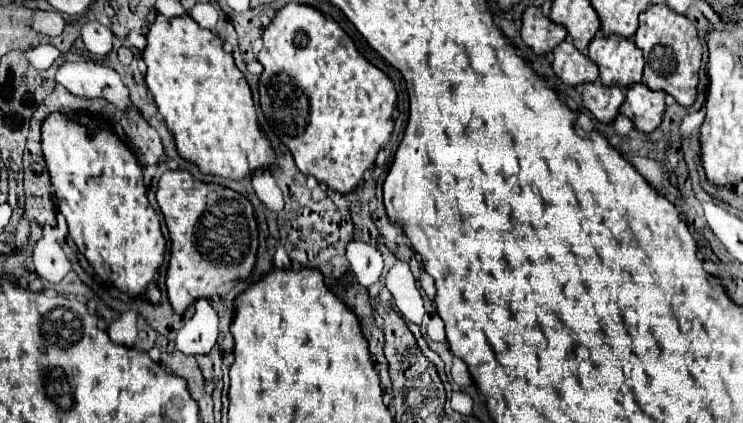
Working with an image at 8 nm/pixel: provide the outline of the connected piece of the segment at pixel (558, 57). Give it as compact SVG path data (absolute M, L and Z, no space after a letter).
M562 41L554 51L552 69L556 77L570 87L576 87L580 83L596 83L598 81L598 67L584 55L570 45L570 41Z

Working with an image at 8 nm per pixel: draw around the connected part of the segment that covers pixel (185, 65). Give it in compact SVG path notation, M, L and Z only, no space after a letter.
M158 13L146 39L148 45L142 53L142 59L148 65L146 83L156 99L160 115L174 135L180 157L194 163L202 173L220 175L234 181L252 177L258 169L272 169L276 165L274 151L268 137L260 131L250 87L242 71L234 65L232 55L222 49L220 37L208 29L202 29L190 15L166 19Z

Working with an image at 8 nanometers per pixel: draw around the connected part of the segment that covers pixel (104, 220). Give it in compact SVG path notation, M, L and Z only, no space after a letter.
M52 113L48 119L46 119L46 125L42 125L42 151L44 151L44 159L46 159L46 165L48 165L48 171L50 171L50 181L54 185L54 191L56 191L56 199L58 199L58 211L66 217L68 221L68 235L70 239L74 241L78 253L82 253L88 263L92 265L92 269L108 283L112 283L118 291L126 293L128 297L136 297L136 295L142 295L146 293L150 281L154 279L156 271L160 269L162 261L164 261L164 251L166 251L166 239L160 231L160 221L158 221L158 215L156 211L152 209L150 201L146 199L146 185L144 185L144 179L142 179L142 167L138 165L134 153L130 151L130 147L112 131L100 131L98 135L90 135L80 123L76 121L70 121L66 115L58 115L58 113Z

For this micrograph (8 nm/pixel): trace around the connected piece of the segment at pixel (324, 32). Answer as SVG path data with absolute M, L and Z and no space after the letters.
M284 5L264 29L262 41L264 47L258 53L258 61L264 65L264 73L260 75L260 105L264 117L280 141L290 149L304 175L314 175L332 191L350 193L362 179L364 171L374 165L378 151L392 135L392 113L396 107L392 79L358 53L352 39L332 17L308 5Z

